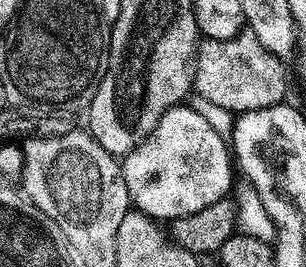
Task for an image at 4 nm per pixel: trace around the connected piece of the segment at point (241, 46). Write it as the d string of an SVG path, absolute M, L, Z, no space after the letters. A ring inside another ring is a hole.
M249 29L229 39L204 39L194 60L194 91L233 113L266 109L285 102L288 71L284 67L287 67L285 60L267 51Z

